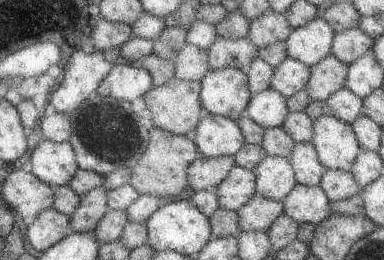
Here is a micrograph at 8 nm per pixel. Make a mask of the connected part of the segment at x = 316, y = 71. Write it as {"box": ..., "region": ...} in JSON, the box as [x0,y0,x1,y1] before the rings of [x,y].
{"box":[303,53,348,101],"region":[[[328,53],[309,67],[309,77],[303,89],[311,101],[326,100],[343,87],[348,65],[334,58],[332,54]]]}

